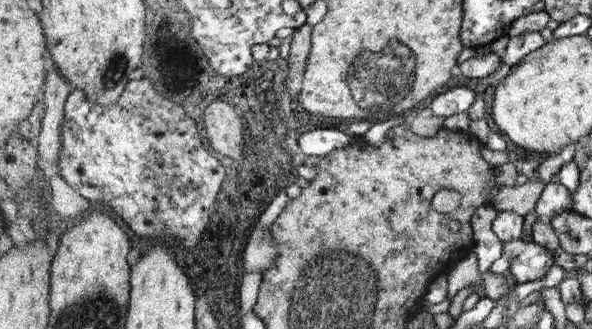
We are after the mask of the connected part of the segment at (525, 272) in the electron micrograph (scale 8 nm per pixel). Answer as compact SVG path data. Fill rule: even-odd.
M521 239L502 244L502 258L504 255L512 255L512 276L516 277L518 283L532 282L542 276L546 276L546 272L550 266L554 266L554 255L548 251L546 247L536 243L524 244Z

